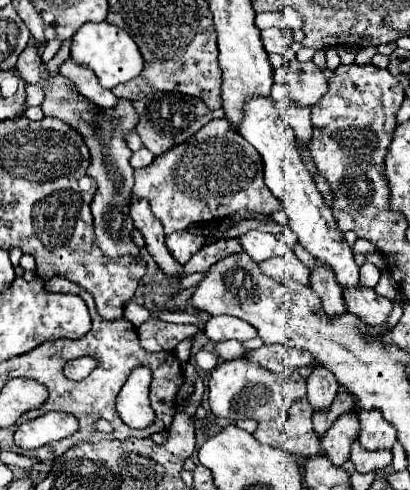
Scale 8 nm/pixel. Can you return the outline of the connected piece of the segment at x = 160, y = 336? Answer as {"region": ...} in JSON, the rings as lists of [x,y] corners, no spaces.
{"region":[[[158,318],[146,320],[136,330],[138,340],[146,352],[172,352],[180,340],[198,332],[194,324],[166,324]]]}

